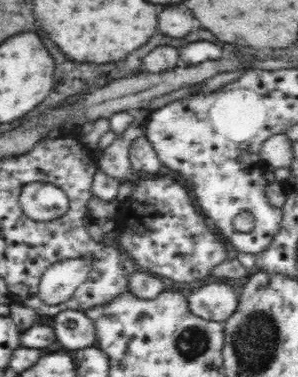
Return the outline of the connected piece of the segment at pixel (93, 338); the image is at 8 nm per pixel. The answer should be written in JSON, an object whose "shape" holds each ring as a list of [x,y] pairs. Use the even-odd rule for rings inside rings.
{"shape":[[[66,309],[54,318],[60,344],[70,350],[94,346],[98,340],[98,325],[86,312]]]}

